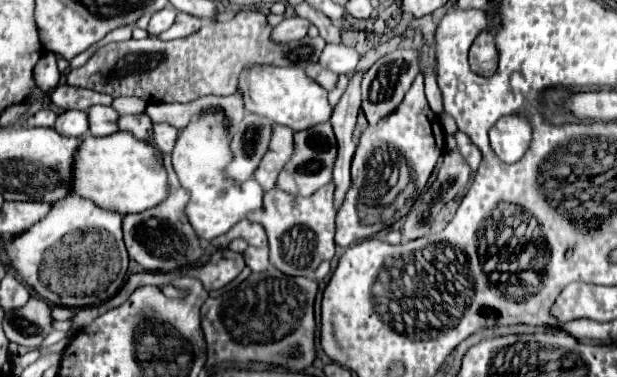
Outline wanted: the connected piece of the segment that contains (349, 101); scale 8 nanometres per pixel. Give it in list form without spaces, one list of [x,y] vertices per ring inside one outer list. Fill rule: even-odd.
[[[363,70],[353,72],[347,84],[347,90],[343,92],[343,96],[339,98],[337,106],[333,108],[331,114],[331,126],[337,138],[337,160],[335,160],[335,168],[333,168],[333,184],[335,184],[335,210],[341,208],[343,200],[345,200],[345,192],[351,186],[351,176],[349,176],[349,166],[351,166],[351,158],[355,152],[355,142],[351,138],[353,128],[355,128],[355,120],[359,116],[359,108],[361,108],[361,80],[363,80]]]

